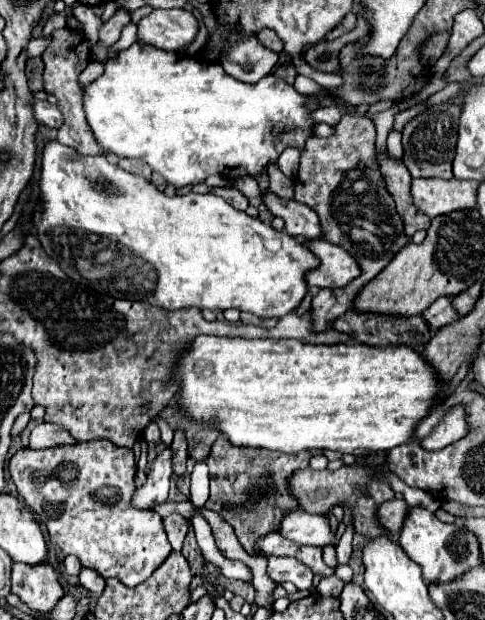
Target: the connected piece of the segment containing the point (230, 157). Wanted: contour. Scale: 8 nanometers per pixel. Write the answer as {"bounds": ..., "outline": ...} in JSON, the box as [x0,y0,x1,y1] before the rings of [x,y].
{"bounds":[83,44,315,188],"outline":[[[137,44],[109,60],[105,72],[83,90],[87,122],[97,142],[119,158],[145,160],[153,172],[159,172],[175,188],[205,182],[211,174],[255,178],[265,174],[267,166],[277,162],[285,148],[303,150],[315,126],[307,100],[309,96],[299,94],[293,84],[273,74],[257,84],[245,84],[225,74],[217,62],[199,62],[197,56],[183,58],[167,50],[141,50]]]}

